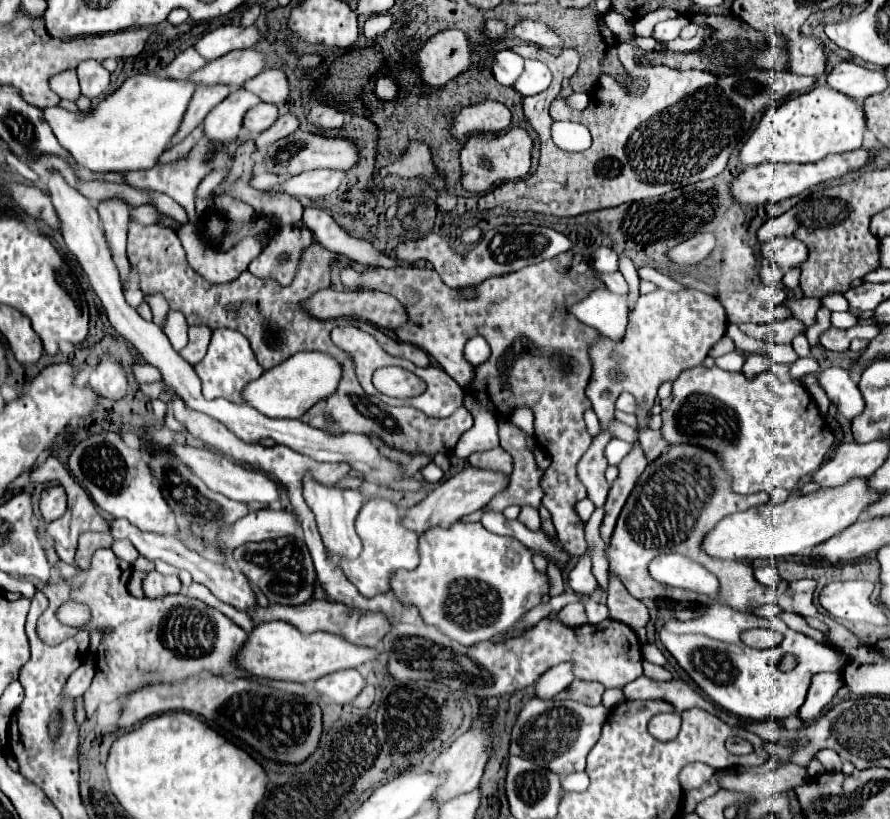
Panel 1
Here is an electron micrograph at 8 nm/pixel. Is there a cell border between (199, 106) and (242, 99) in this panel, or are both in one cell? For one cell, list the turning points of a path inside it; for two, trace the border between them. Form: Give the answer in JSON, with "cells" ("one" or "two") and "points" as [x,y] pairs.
{"cells":"two","points":[[202,125],[209,112],[214,110],[217,104],[225,100],[233,88]]}

